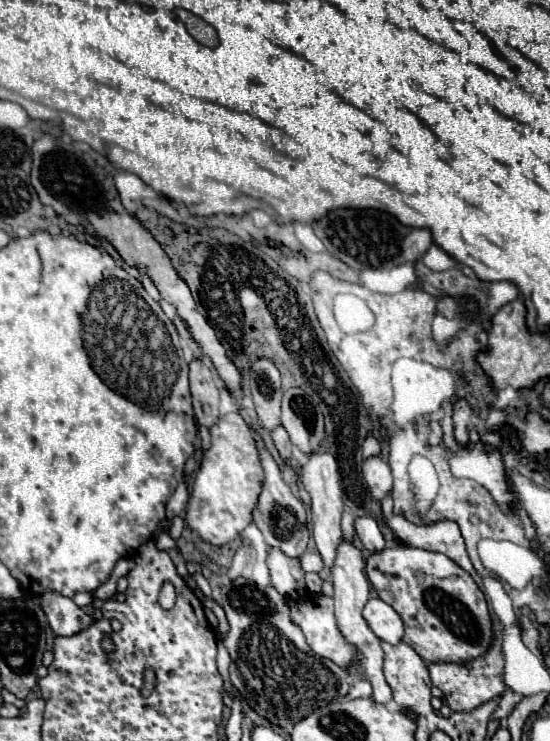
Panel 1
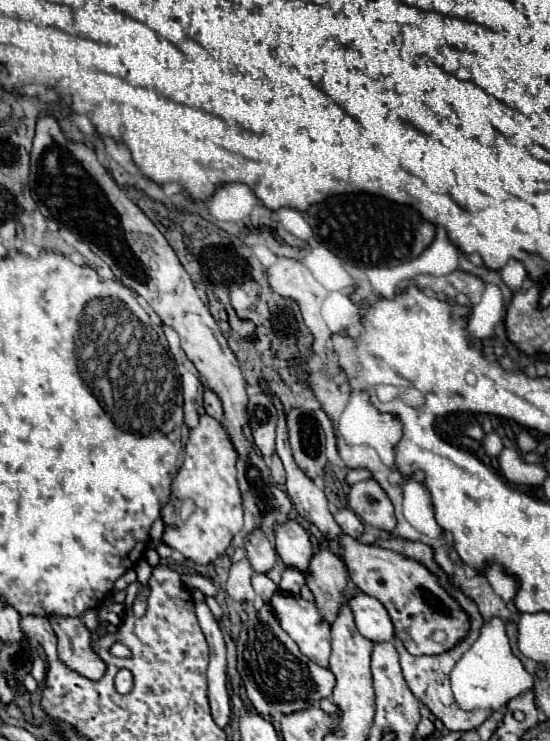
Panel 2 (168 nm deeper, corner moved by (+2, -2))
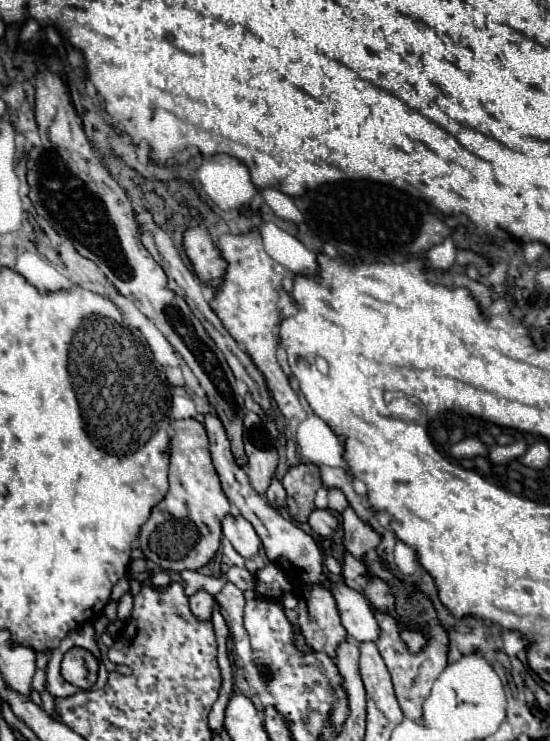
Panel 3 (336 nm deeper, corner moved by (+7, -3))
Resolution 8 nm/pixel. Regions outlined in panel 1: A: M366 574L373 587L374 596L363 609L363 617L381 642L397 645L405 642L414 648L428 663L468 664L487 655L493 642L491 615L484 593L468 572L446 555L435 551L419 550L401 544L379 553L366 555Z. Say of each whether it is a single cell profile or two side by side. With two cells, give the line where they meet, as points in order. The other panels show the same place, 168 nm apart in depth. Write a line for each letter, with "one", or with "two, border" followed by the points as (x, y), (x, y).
A: two, border (374, 595), (376, 594), (384, 600), (401, 618), (404, 630), (403, 641)

